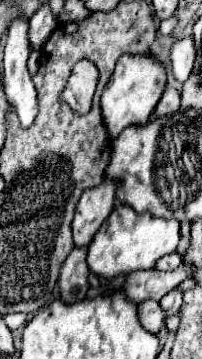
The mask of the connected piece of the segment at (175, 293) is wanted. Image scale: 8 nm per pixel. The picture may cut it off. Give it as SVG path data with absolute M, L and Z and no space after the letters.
M174 287L170 293L166 293L162 299L160 299L160 305L162 309L166 309L166 313L174 313L178 311L178 307L182 305L182 297L184 297L184 291L180 287Z

